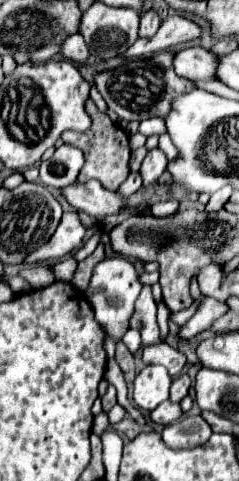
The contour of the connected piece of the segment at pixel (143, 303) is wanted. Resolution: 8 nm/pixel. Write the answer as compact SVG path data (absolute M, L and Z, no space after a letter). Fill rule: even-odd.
M143 286L143 290L135 302L135 312L129 320L129 326L137 328L141 332L143 346L151 346L151 344L161 342L155 314L157 314L157 306L155 306L155 300L151 294L151 286Z

